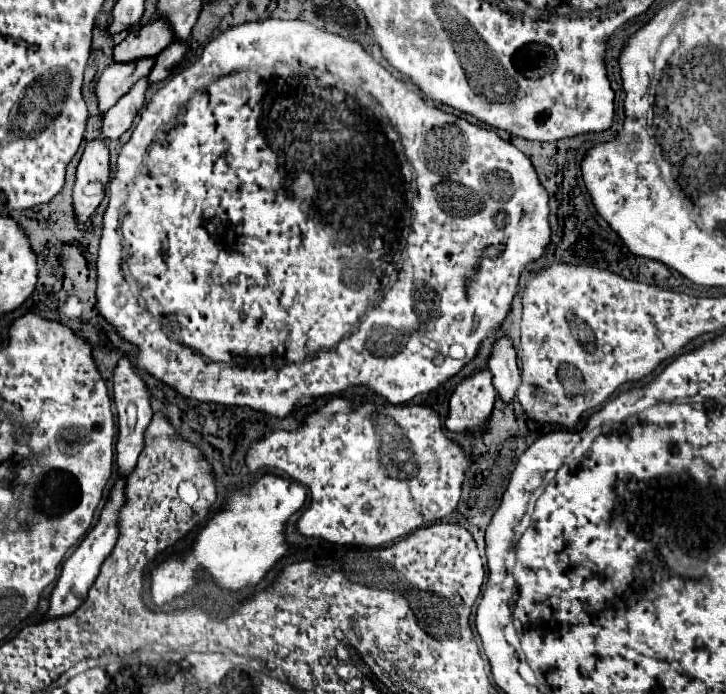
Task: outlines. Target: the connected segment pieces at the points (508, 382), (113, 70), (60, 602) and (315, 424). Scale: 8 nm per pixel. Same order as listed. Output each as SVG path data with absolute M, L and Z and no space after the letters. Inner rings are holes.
M502 338L494 344L488 368L492 372L492 384L498 398L502 402L514 402L522 380L516 366L516 350L508 338Z
M154 58L134 60L126 64L110 64L96 82L96 98L100 114L106 114L130 88L150 72Z
M118 480L110 492L110 500L108 504L104 506L102 510L102 516L100 516L100 522L88 532L88 536L84 538L84 542L76 548L76 552L64 562L62 566L62 574L52 590L52 596L50 596L50 608L46 612L46 620L54 620L58 616L66 616L66 614L72 614L88 596L88 590L90 586L94 584L98 572L100 572L100 566L102 562L108 558L108 554L112 552L114 544L116 544L116 538L118 538L118 510L122 508L122 500L124 500L124 484L126 480Z
M332 398L328 402L328 406L324 406L318 412L312 412L306 416L306 424L296 430L296 432L286 432L286 430L276 430L266 434L260 442L254 442L246 462L250 466L250 470L258 470L258 468L272 468L272 470L282 470L284 474L288 474L292 480L300 482L304 488L308 488L312 500L310 500L310 508L300 516L298 520L298 530L304 536L312 536L312 538L322 538L326 542L332 544L360 544L360 546L384 546L390 540L398 540L408 536L410 532L422 528L424 524L434 522L436 518L444 518L448 516L458 500L460 500L460 488L462 488L462 480L464 480L464 470L466 470L466 458L461 448L446 438L438 414L428 408L428 406L392 406L392 404L374 404L374 402L360 402L360 400L346 400L346 398Z

